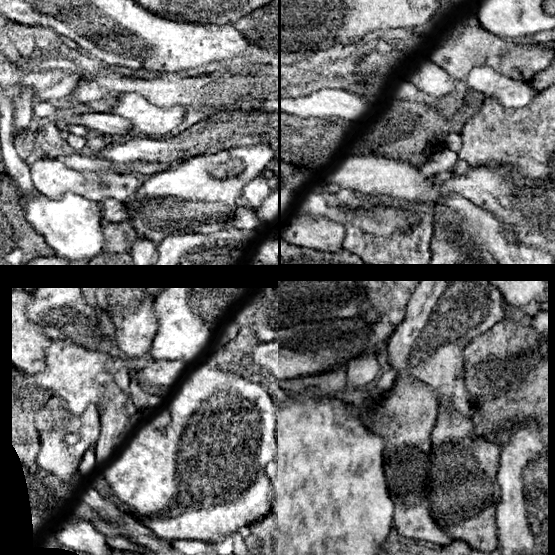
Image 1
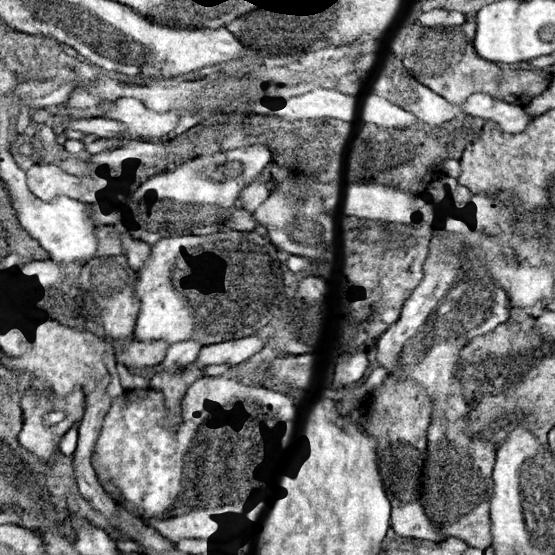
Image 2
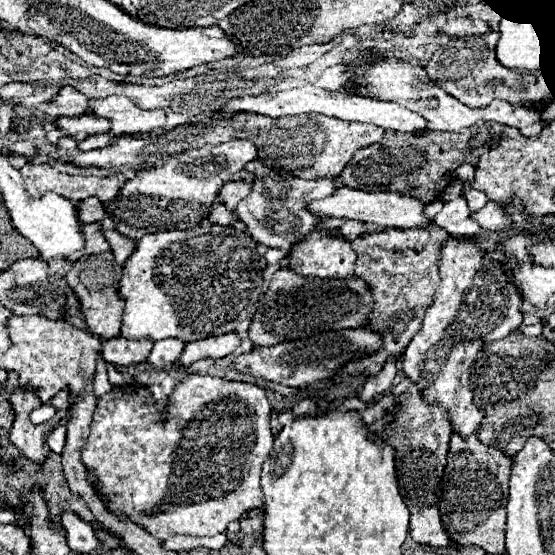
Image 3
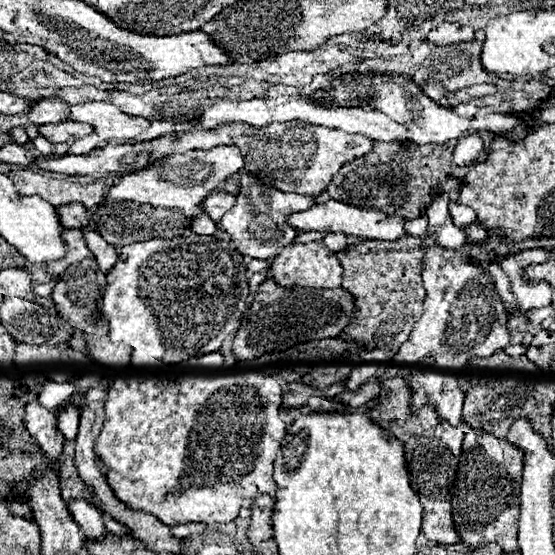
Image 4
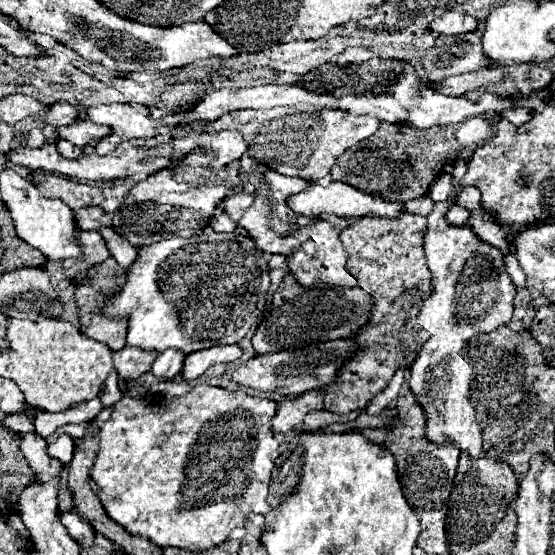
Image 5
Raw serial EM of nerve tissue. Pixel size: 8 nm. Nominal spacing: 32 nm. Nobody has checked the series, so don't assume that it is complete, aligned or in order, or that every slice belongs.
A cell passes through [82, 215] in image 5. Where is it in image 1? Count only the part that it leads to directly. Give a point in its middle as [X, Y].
[113, 210]

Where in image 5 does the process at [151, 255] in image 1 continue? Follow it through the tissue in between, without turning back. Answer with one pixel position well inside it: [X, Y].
[121, 249]

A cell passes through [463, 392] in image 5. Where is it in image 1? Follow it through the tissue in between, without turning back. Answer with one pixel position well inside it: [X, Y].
[451, 305]

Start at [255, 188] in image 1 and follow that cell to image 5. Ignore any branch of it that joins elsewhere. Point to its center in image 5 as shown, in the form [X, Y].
[235, 206]

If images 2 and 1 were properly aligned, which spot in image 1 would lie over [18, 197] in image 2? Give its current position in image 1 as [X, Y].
[23, 193]

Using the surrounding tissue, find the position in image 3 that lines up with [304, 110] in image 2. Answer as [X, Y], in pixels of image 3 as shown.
[290, 105]

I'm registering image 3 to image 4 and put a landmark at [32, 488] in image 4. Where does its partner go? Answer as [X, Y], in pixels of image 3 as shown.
[19, 497]

